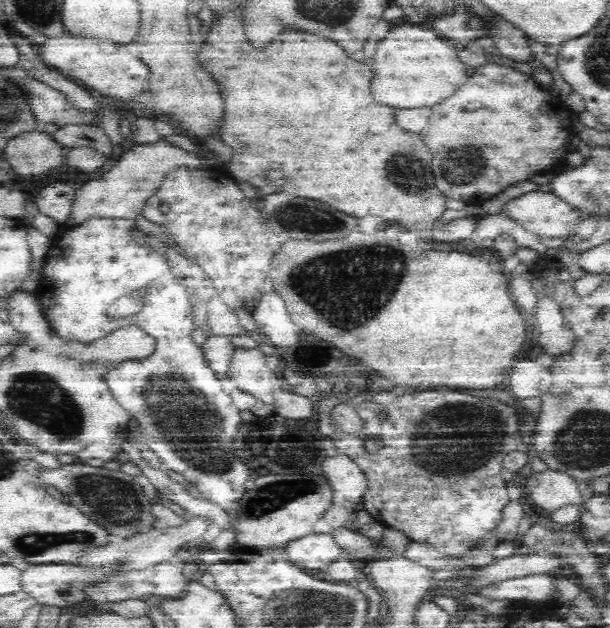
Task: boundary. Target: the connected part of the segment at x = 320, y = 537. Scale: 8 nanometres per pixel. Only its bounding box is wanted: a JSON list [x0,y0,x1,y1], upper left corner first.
[284,533,343,570]

